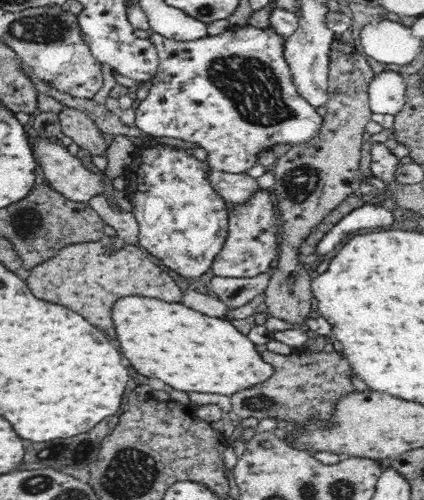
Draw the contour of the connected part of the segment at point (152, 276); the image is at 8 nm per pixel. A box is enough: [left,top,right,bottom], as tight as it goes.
[25,235,183,338]

